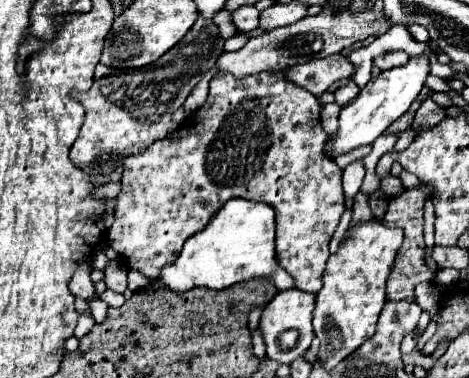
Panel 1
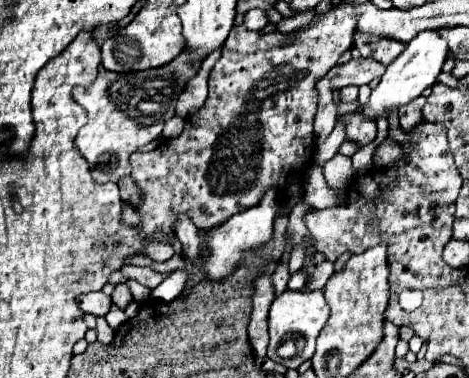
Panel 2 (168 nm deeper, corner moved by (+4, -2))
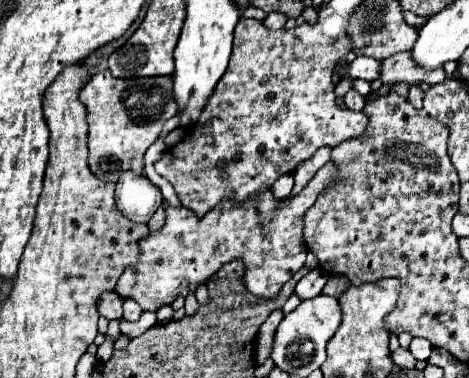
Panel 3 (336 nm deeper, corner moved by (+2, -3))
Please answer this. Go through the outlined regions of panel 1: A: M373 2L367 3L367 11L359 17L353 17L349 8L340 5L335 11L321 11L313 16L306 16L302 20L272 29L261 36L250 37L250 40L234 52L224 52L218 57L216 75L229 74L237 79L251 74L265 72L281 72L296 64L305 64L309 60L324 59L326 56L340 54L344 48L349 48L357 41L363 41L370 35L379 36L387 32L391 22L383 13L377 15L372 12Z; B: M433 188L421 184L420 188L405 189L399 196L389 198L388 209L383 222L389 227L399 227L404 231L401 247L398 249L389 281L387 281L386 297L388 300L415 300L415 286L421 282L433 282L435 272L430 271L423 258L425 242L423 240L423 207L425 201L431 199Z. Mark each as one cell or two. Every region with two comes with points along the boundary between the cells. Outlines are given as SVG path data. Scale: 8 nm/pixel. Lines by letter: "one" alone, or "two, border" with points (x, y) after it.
A: one
B: one

